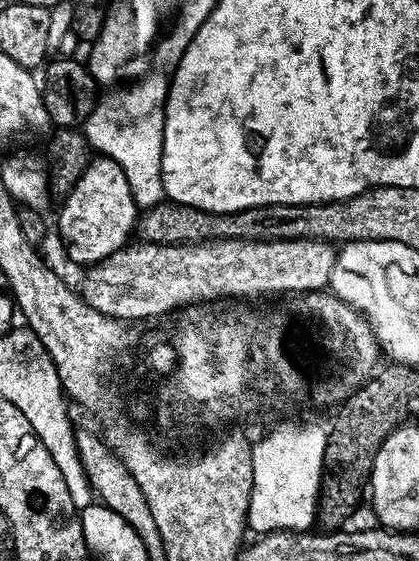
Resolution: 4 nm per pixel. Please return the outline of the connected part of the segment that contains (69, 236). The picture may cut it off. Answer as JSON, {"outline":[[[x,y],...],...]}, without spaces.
{"outline":[[[102,154],[96,155],[62,200],[59,236],[73,263],[90,266],[127,247],[135,231],[137,205],[125,179],[125,170],[121,170],[117,162]]]}

